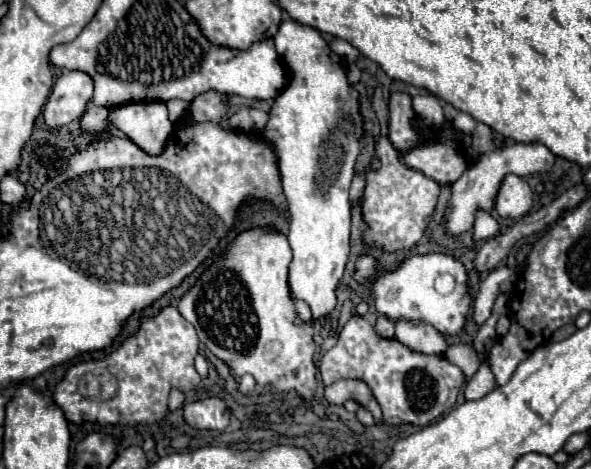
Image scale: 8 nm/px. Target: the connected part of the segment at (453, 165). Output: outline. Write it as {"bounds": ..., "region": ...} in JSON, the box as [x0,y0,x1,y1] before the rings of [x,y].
{"bounds":[402,140,466,184],"region":[[[452,140],[420,144],[404,154],[402,162],[440,184],[454,184],[466,170],[466,160],[458,154]]]}

